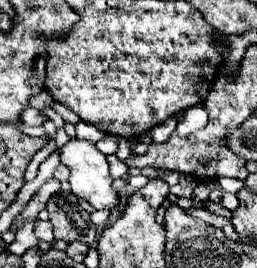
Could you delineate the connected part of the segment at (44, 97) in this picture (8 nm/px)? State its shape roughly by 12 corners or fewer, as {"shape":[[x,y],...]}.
{"shape":[[46,89],[31,97],[30,106],[50,109],[53,98]]}

